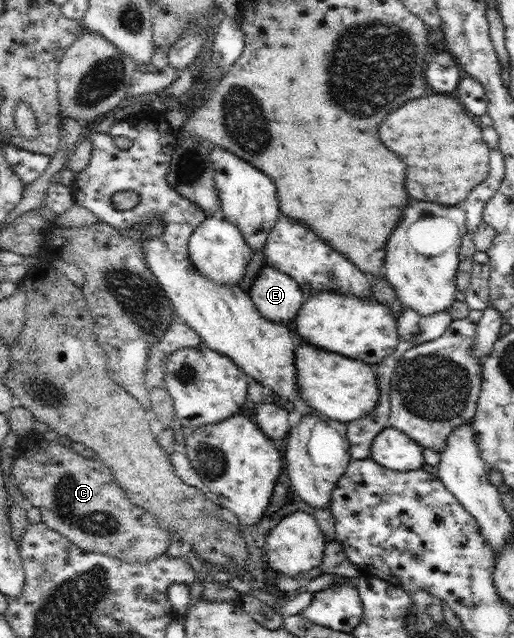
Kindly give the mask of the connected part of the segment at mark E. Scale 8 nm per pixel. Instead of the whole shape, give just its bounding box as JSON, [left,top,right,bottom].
[248,264,305,324]

